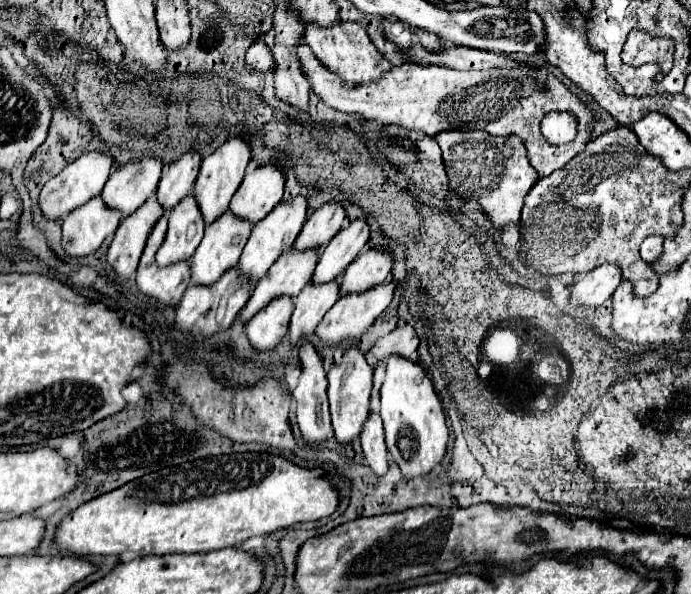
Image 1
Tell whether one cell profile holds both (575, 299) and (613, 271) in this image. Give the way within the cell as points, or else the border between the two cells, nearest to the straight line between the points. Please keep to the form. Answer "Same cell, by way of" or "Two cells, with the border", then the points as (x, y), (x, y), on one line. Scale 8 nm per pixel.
Same cell, by way of (576, 296)

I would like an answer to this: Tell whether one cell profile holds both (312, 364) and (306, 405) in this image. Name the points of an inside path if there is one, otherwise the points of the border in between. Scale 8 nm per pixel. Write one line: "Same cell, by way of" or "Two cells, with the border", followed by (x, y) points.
Same cell, by way of (310, 385)

